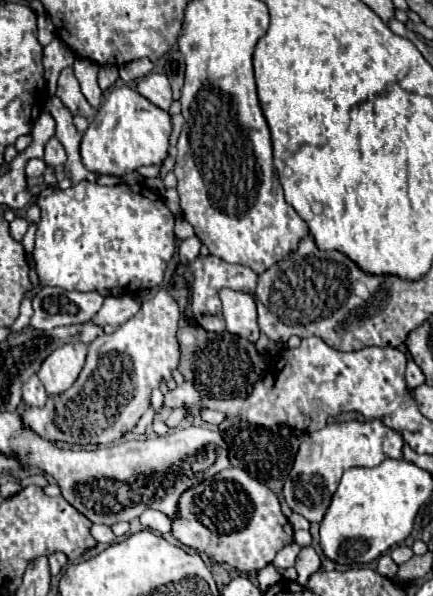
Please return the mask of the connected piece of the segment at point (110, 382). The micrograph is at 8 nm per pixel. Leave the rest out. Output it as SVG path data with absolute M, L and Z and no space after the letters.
M169 282L113 334L95 338L77 382L69 390L49 396L43 408L27 406L21 414L23 422L39 436L67 444L111 444L133 430L151 404L151 392L163 382L167 384L179 366L181 350L175 334L181 310L171 290L173 284Z

